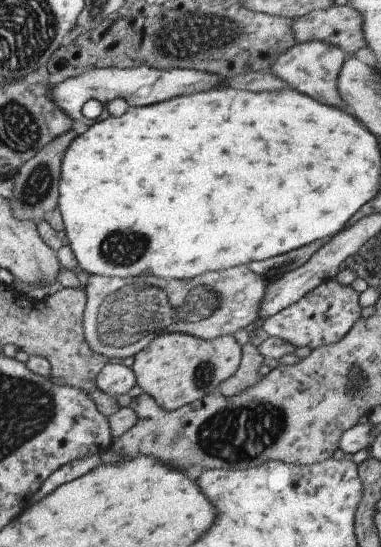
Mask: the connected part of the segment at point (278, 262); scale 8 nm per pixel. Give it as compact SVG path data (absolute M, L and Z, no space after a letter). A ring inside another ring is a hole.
M335 234L329 238L323 238L323 240L313 240L309 244L289 250L285 254L271 256L267 260L259 260L259 262L253 260L253 262L248 262L246 266L250 271L263 278L292 271L305 264L320 247L327 244L334 236Z

